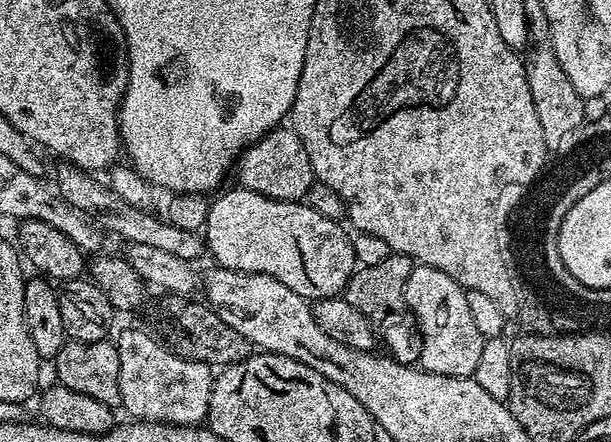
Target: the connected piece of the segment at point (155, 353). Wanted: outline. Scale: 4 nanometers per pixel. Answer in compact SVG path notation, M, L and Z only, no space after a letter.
M127 329L114 342L117 359L121 363L119 382L121 383L121 405L127 408L134 420L158 423L160 425L194 425L206 422L209 411L209 395L213 380L212 366L205 362L190 361L179 357L168 346L154 341L143 329Z

